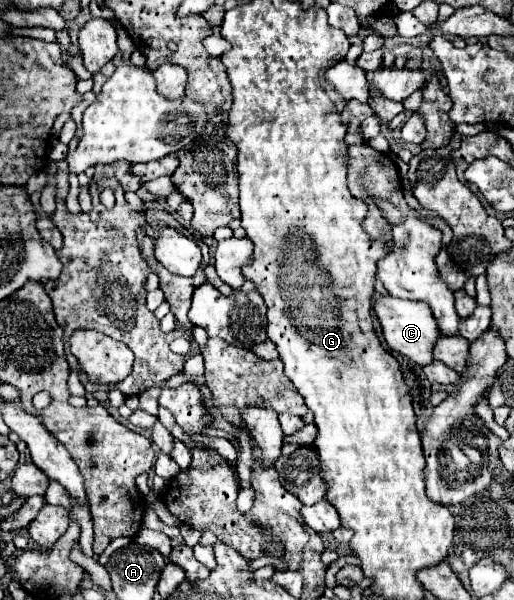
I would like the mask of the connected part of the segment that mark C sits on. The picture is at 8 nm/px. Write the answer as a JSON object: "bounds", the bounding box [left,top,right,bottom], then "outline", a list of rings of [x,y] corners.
{"bounds":[375,295,439,365],"outline":[[[381,295],[375,299],[375,313],[379,317],[383,337],[389,345],[389,349],[401,353],[403,357],[411,359],[417,365],[429,365],[433,361],[431,349],[433,341],[439,337],[437,333],[437,323],[433,321],[433,315],[429,313],[429,305],[421,301],[407,301],[407,299],[397,299],[391,295]]]}

